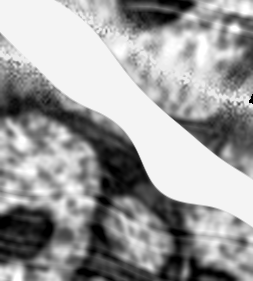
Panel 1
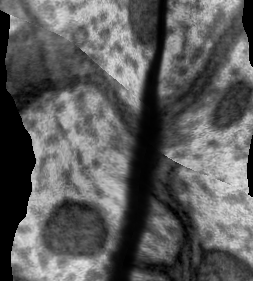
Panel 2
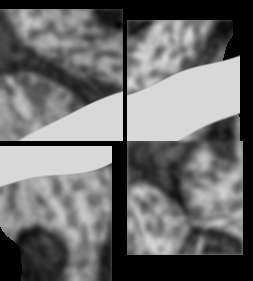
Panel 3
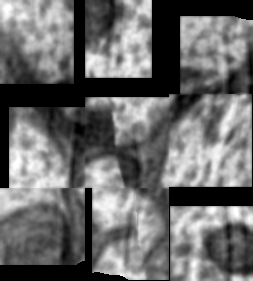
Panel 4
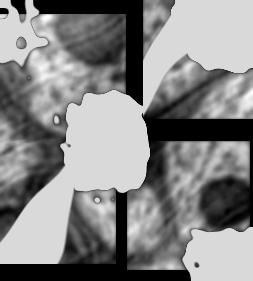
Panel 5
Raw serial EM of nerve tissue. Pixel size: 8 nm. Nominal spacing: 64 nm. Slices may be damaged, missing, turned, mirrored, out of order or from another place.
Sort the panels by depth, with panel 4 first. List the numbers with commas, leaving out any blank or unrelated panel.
4, 3, 1, 2, 5

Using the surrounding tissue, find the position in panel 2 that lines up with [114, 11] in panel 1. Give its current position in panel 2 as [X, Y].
[125, 20]

